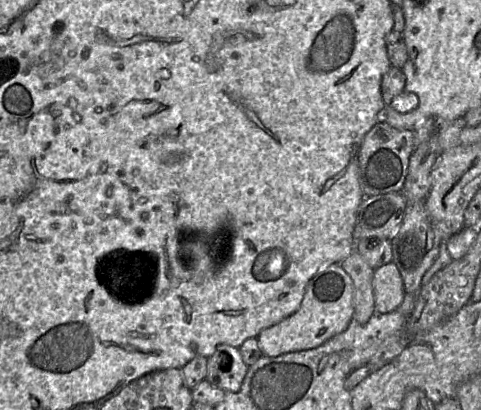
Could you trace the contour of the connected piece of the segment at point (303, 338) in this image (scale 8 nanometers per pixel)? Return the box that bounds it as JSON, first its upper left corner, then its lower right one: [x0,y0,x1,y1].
[256,263,354,356]

